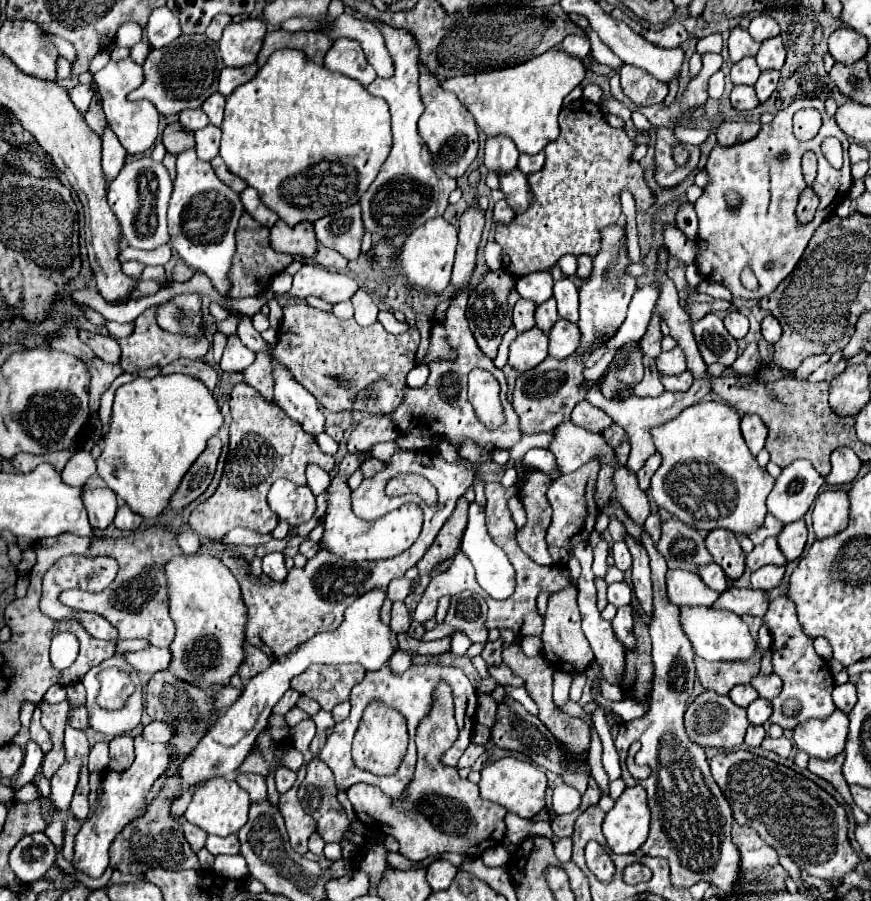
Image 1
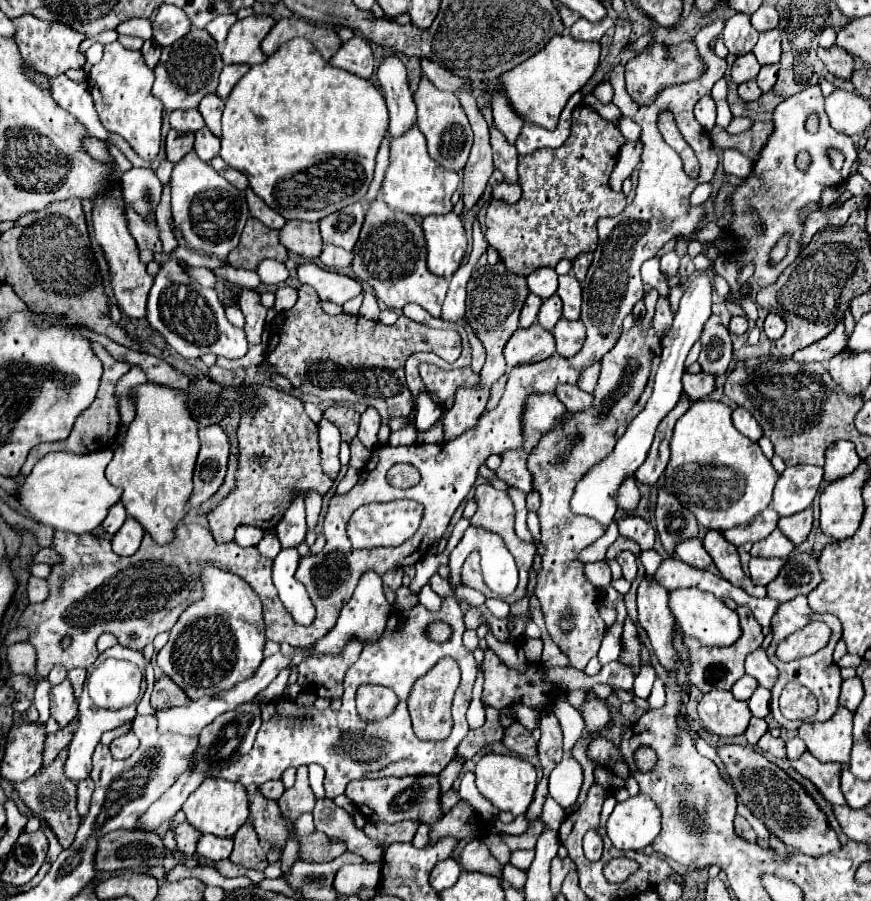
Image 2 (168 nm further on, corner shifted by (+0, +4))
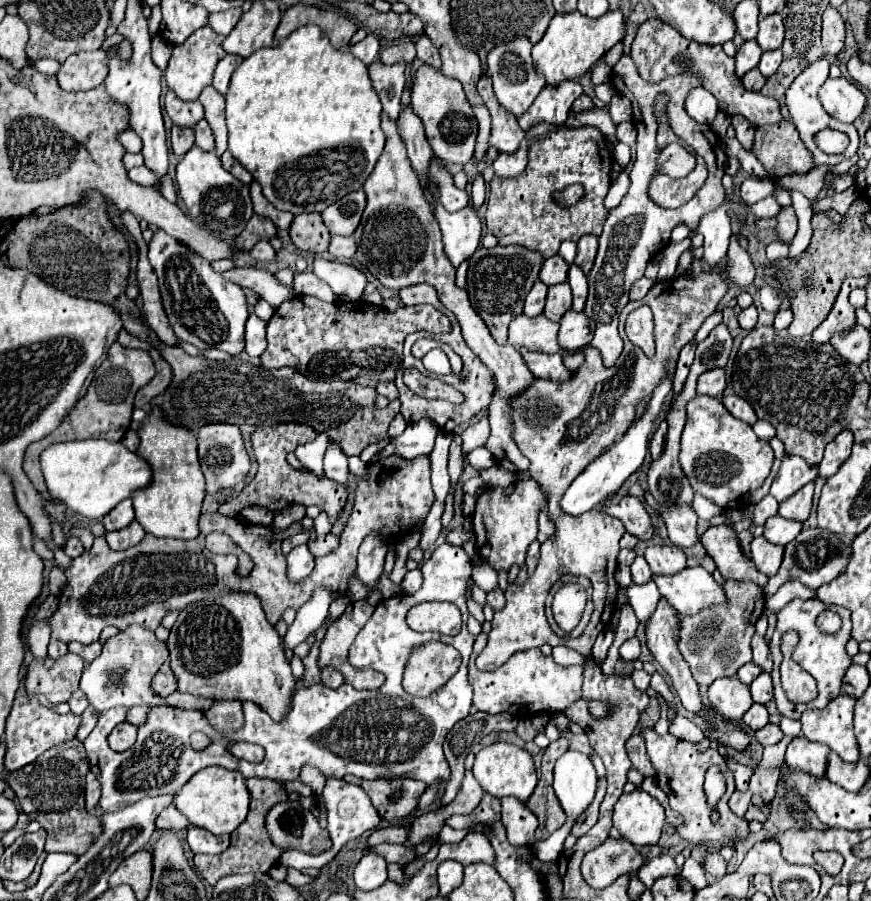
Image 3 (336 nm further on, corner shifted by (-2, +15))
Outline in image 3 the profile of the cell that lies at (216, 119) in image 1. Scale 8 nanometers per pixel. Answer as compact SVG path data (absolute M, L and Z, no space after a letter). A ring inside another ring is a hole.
M212 86L204 88L200 98L198 98L206 110L206 120L214 132L216 138L216 154L222 156L222 152L226 150L226 122L224 122L224 96L214 90Z

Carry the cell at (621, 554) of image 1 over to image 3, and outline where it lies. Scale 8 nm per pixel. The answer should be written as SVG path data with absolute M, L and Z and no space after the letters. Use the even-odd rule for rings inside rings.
M636 556L634 562L632 562L632 566L630 566L630 570L632 570L632 580L634 580L634 584L642 584L642 582L646 582L646 580L652 578L650 566L646 564L644 556Z

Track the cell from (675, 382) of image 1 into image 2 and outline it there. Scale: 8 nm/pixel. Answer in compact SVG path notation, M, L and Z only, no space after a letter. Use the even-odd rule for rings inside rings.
M686 373L684 375L684 391L694 401L708 397L714 389L716 389L716 377L714 375L704 375L704 373L696 373L696 375Z

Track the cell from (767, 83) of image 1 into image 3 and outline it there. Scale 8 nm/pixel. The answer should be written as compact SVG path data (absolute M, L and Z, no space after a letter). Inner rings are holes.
M782 50L764 52L762 58L760 58L760 64L758 64L758 70L768 78L768 76L772 76L778 70L780 62L782 62Z

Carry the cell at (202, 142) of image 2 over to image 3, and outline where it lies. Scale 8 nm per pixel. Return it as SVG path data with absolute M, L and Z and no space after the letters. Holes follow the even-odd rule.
M200 120L200 124L196 124L194 130L196 130L196 146L200 146L206 152L214 150L214 136L212 136L210 124L206 120Z

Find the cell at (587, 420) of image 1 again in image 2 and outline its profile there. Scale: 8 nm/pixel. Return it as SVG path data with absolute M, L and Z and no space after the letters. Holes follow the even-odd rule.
M570 383L558 385L554 393L564 403L564 407L568 411L582 411L584 407L588 407L588 403L592 403L592 395L590 393L578 389L576 385L570 385Z

